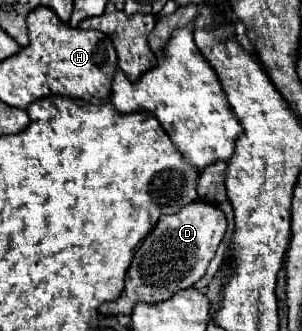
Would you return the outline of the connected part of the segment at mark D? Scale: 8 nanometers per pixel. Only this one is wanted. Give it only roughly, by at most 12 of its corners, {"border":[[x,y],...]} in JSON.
{"border":[[206,202],[160,216],[120,298],[132,314],[200,280],[226,232]]}

